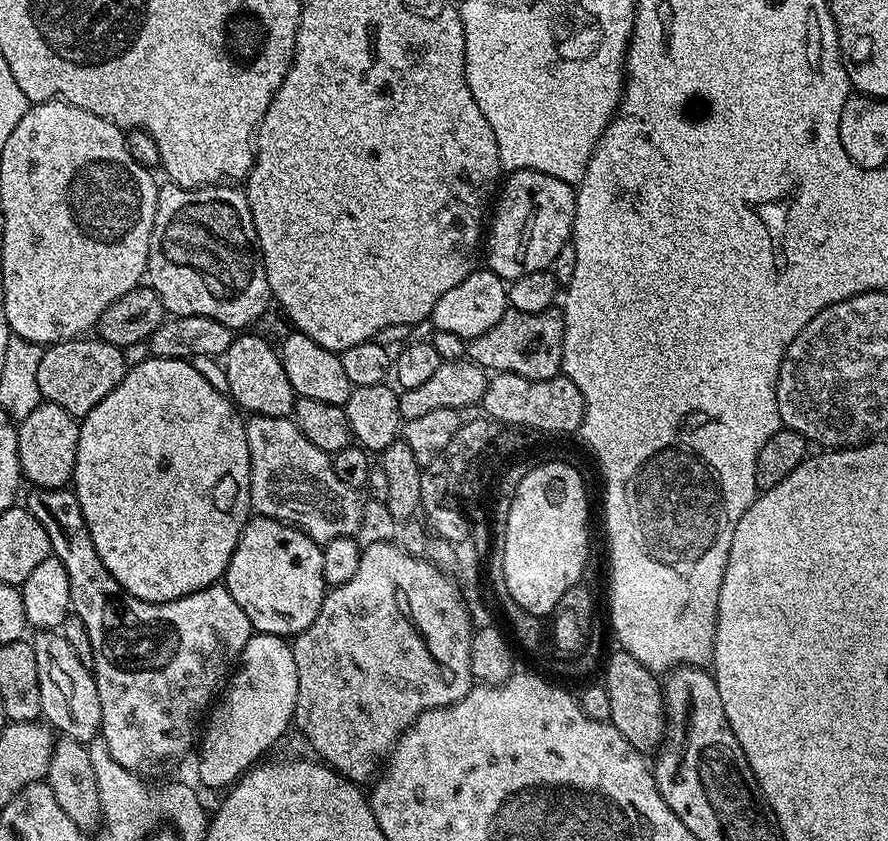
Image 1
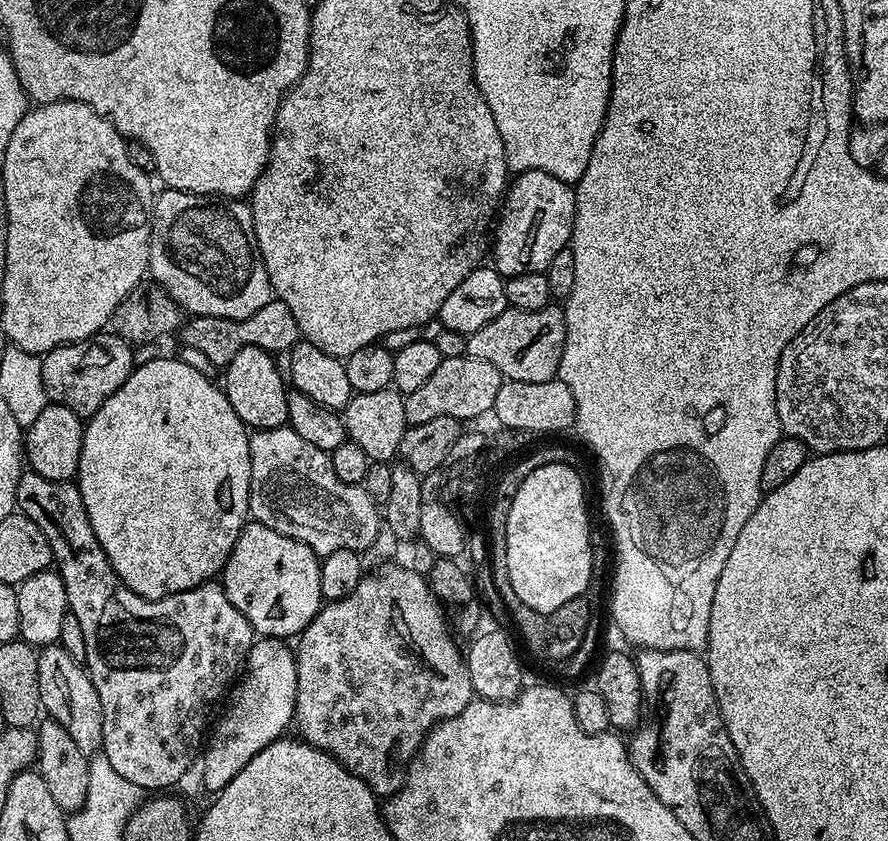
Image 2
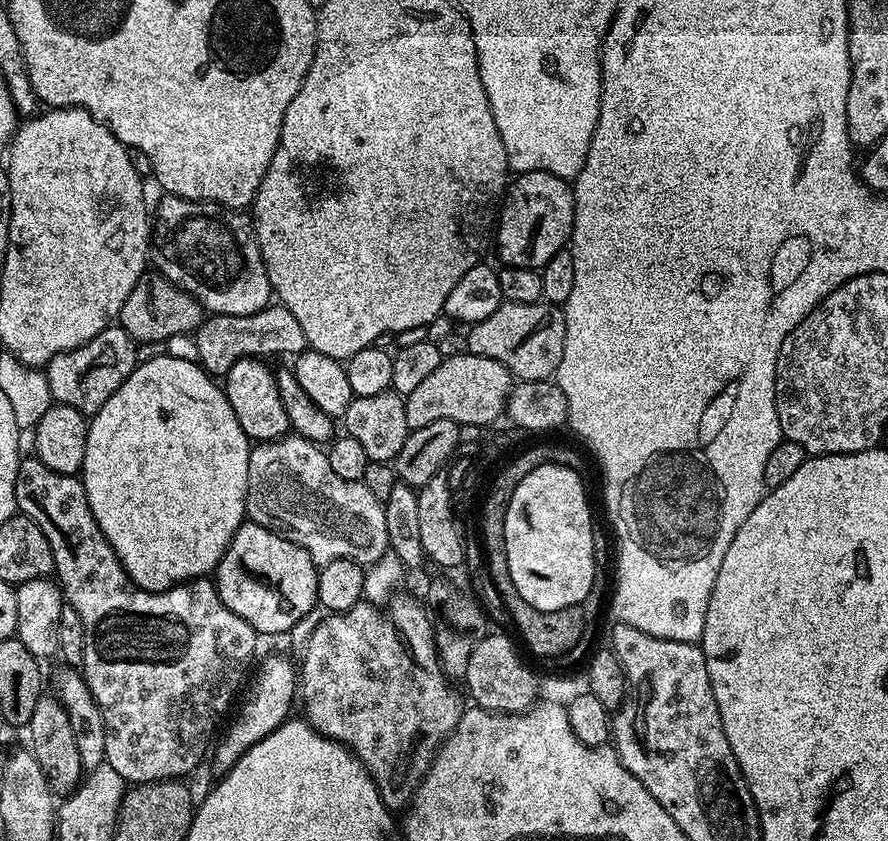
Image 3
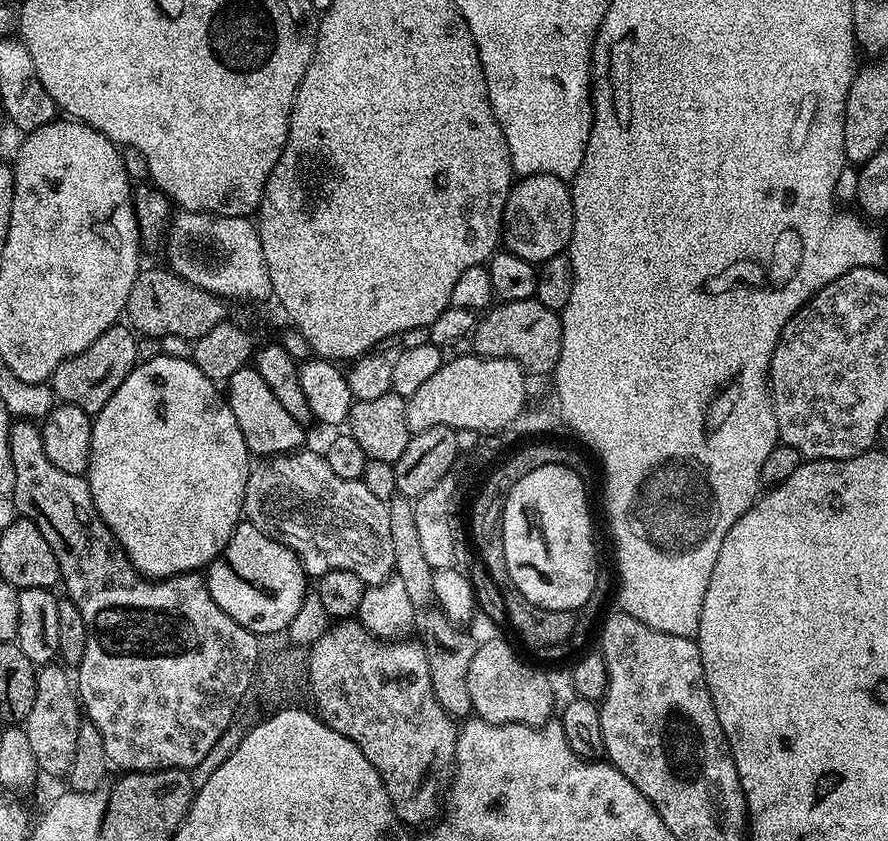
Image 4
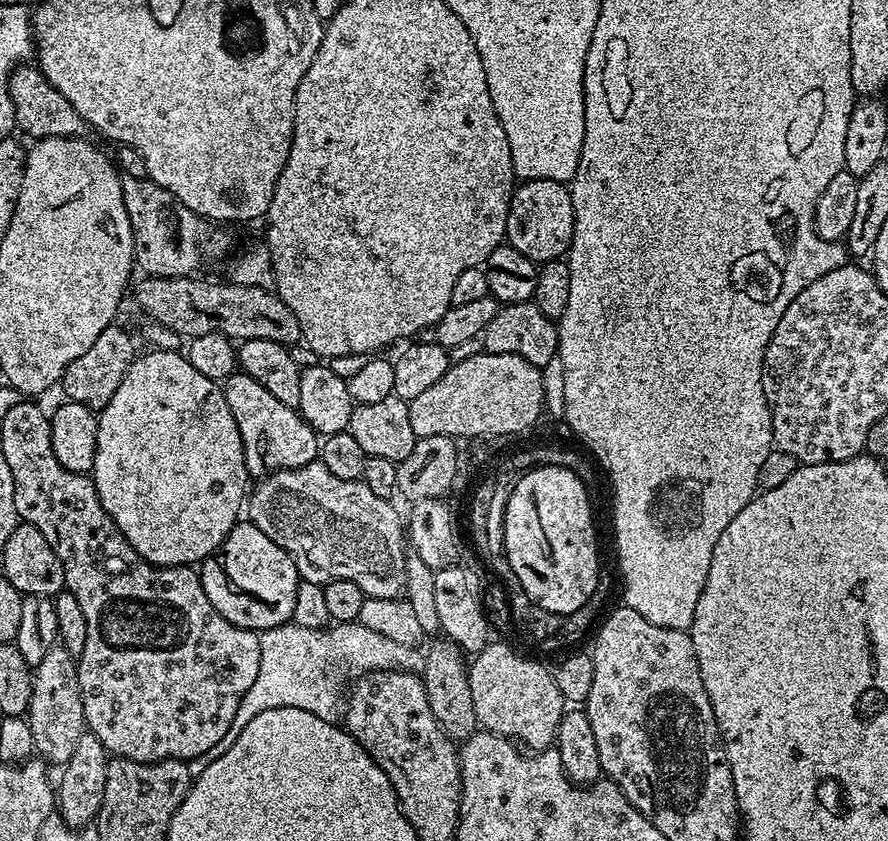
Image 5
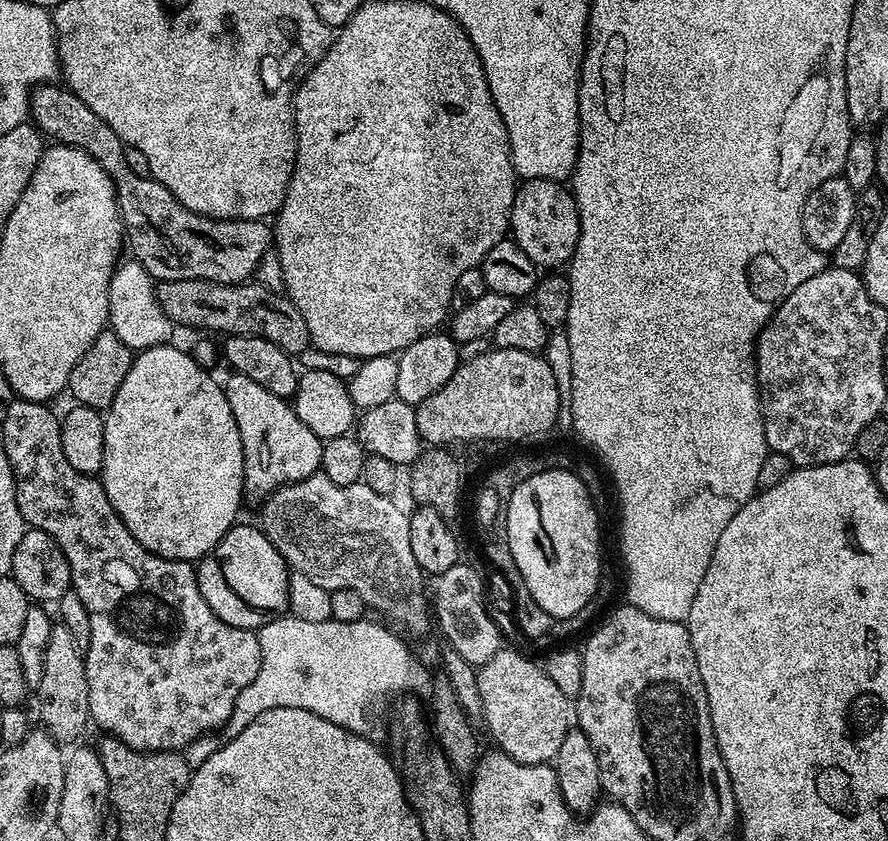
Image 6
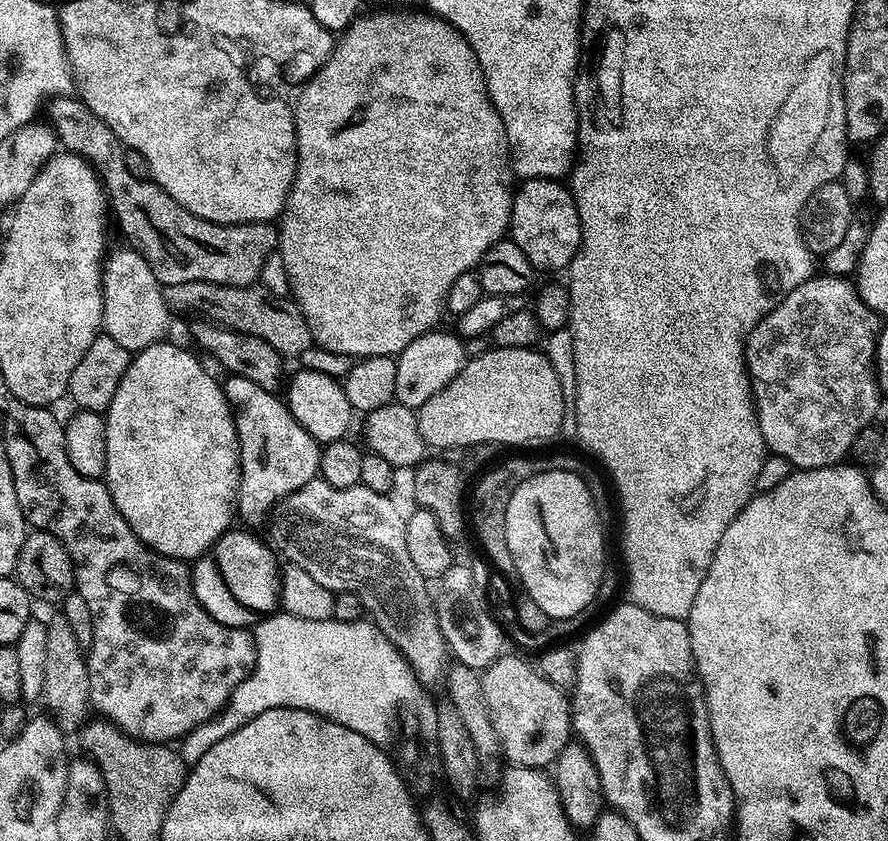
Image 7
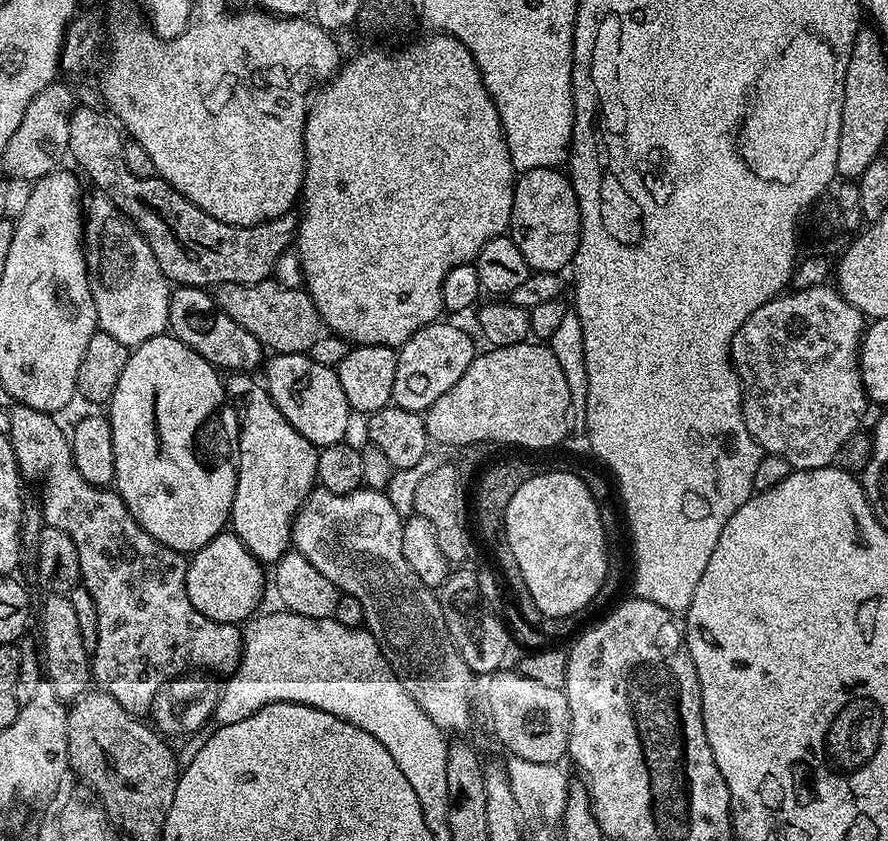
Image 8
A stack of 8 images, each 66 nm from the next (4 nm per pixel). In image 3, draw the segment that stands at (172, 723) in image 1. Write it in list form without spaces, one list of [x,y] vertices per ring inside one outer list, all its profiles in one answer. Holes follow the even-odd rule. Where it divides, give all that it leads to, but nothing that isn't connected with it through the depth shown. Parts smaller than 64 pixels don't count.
[[[25,455],[21,459],[18,478],[16,479],[16,507],[23,515],[32,519],[38,526],[38,530],[42,530],[42,534],[46,534],[46,542],[50,542],[52,553],[56,559],[54,576],[59,583],[61,592],[64,593],[67,607],[78,610],[78,618],[82,618],[82,622],[86,626],[86,654],[82,665],[82,675],[85,682],[88,683],[88,689],[94,698],[94,702],[98,702],[100,713],[104,719],[104,729],[106,730],[106,754],[104,758],[106,763],[112,766],[132,786],[154,782],[155,780],[187,777],[209,755],[210,745],[213,743],[212,731],[215,730],[220,715],[231,706],[232,699],[235,698],[236,691],[240,688],[240,683],[242,683],[242,688],[246,677],[249,675],[248,663],[251,662],[252,655],[256,652],[258,633],[246,621],[238,618],[238,614],[234,614],[234,610],[230,610],[224,605],[216,585],[211,579],[190,580],[186,584],[180,584],[177,588],[171,588],[165,592],[142,590],[128,577],[118,554],[114,554],[110,542],[106,542],[106,538],[90,510],[90,502],[86,498],[84,482],[79,475],[63,476],[54,470],[50,470],[50,466],[43,464],[36,455]]]

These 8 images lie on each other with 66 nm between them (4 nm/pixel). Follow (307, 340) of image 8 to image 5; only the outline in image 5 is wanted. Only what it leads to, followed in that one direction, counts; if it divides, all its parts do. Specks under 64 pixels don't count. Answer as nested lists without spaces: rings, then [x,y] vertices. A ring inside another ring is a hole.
[[[195,275],[191,276],[150,276],[141,279],[141,284],[136,288],[136,300],[140,303],[142,311],[148,315],[147,319],[154,324],[161,324],[170,330],[174,330],[181,338],[191,338],[194,336],[201,336],[202,334],[210,334],[211,332],[220,332],[223,336],[228,337],[233,342],[243,342],[245,340],[253,340],[254,338],[266,338],[270,342],[278,342],[285,346],[296,346],[301,343],[300,327],[298,326],[298,318],[294,318],[294,314],[290,311],[290,306],[286,306],[286,302],[282,302],[282,298],[277,296],[275,291],[267,292],[258,286],[246,286],[245,284],[233,284],[225,282],[225,284],[211,284],[208,280],[196,280]]]

